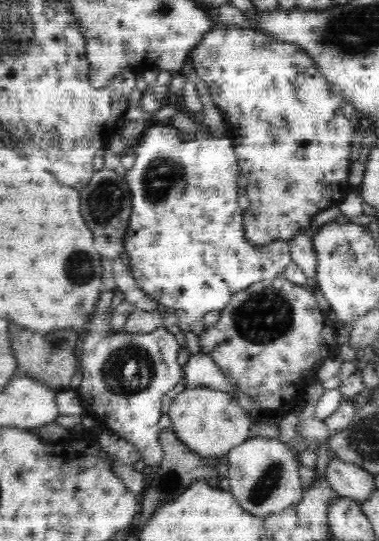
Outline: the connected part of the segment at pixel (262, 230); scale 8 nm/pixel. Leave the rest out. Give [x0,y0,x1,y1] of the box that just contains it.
[187,25,363,246]

